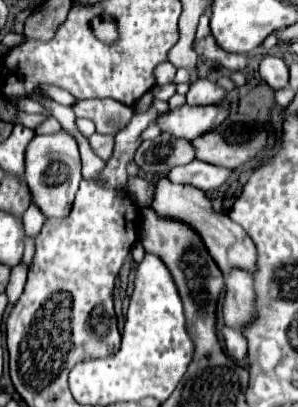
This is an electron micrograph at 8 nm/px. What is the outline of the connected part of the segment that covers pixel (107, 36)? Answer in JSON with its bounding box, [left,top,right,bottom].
[92,16,116,42]

